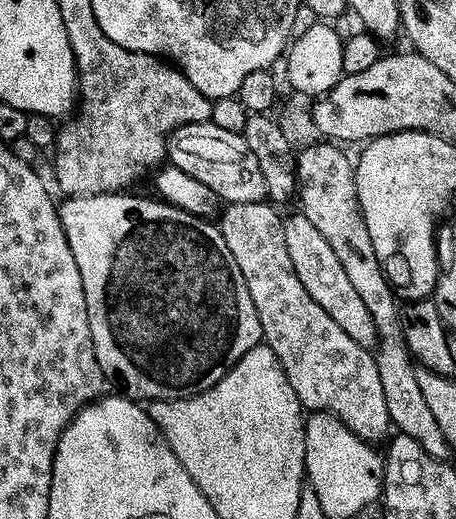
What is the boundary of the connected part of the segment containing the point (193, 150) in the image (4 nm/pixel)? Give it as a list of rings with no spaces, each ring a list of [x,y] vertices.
[[[209,121],[184,125],[168,140],[168,159],[173,166],[188,173],[188,177],[196,177],[196,181],[208,185],[223,204],[260,202],[267,198],[260,165],[237,131],[220,129],[220,125]]]

